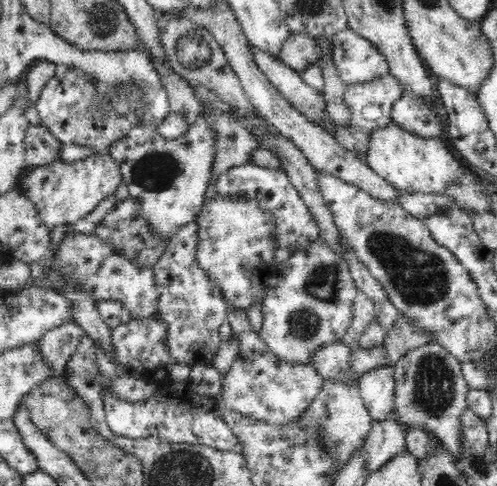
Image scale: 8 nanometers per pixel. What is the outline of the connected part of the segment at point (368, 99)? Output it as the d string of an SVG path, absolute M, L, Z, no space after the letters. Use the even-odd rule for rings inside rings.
M390 73L367 81L355 83L344 89L344 105L350 109L350 127L353 131L363 131L366 136L371 136L375 130L387 128L392 121L392 107L405 93L401 84ZM367 105L378 105L381 116L375 120L366 119L361 111Z

